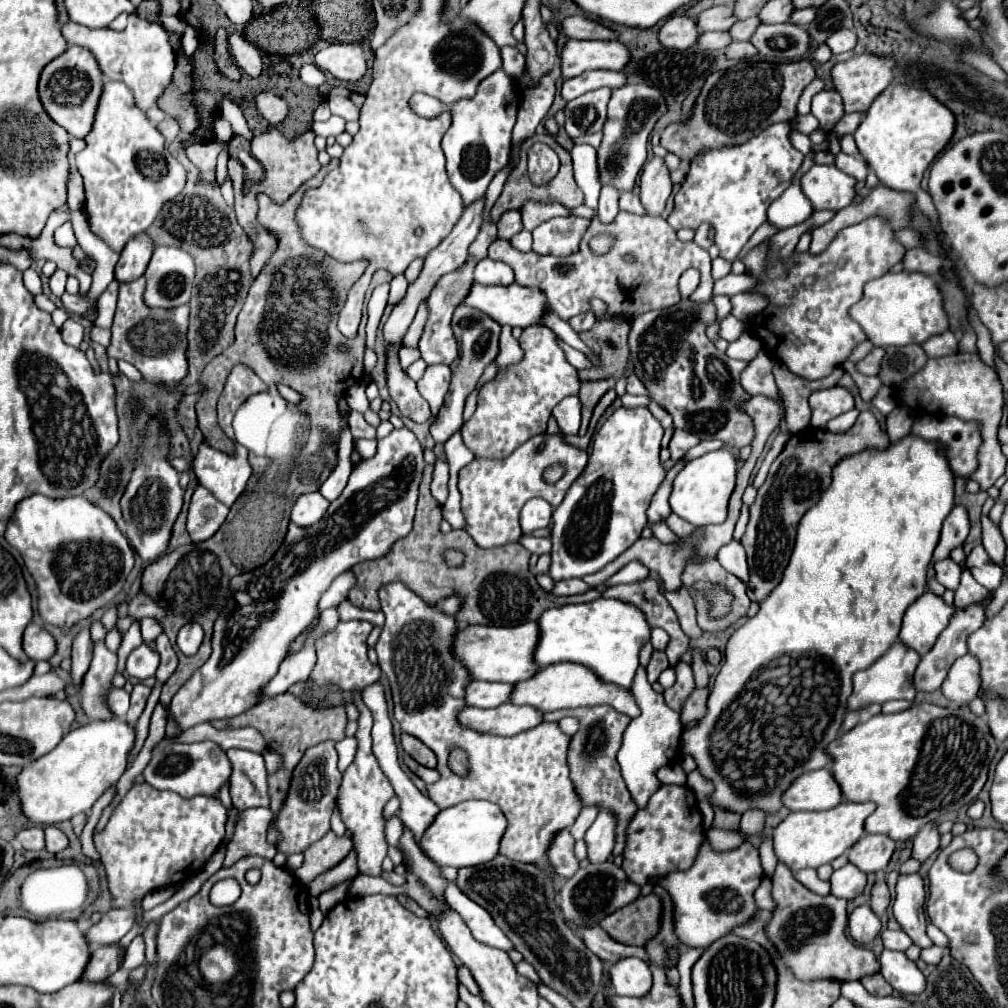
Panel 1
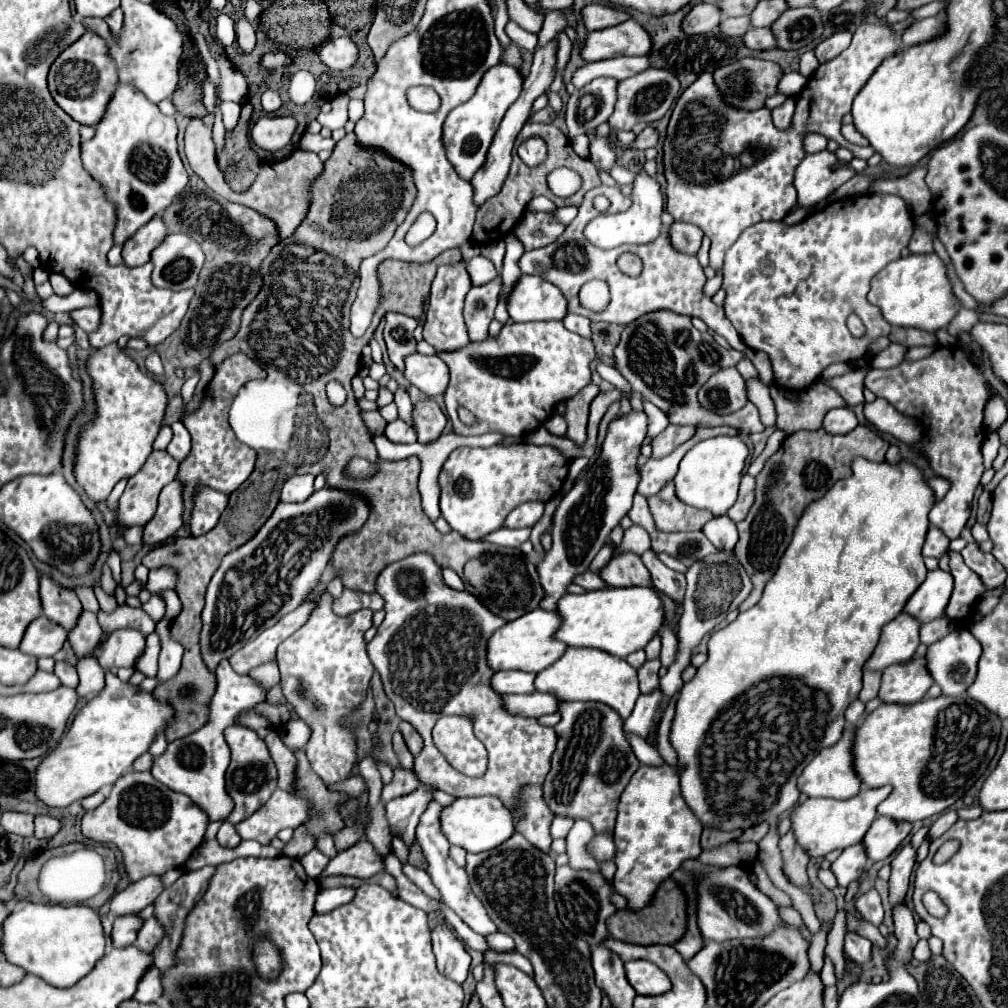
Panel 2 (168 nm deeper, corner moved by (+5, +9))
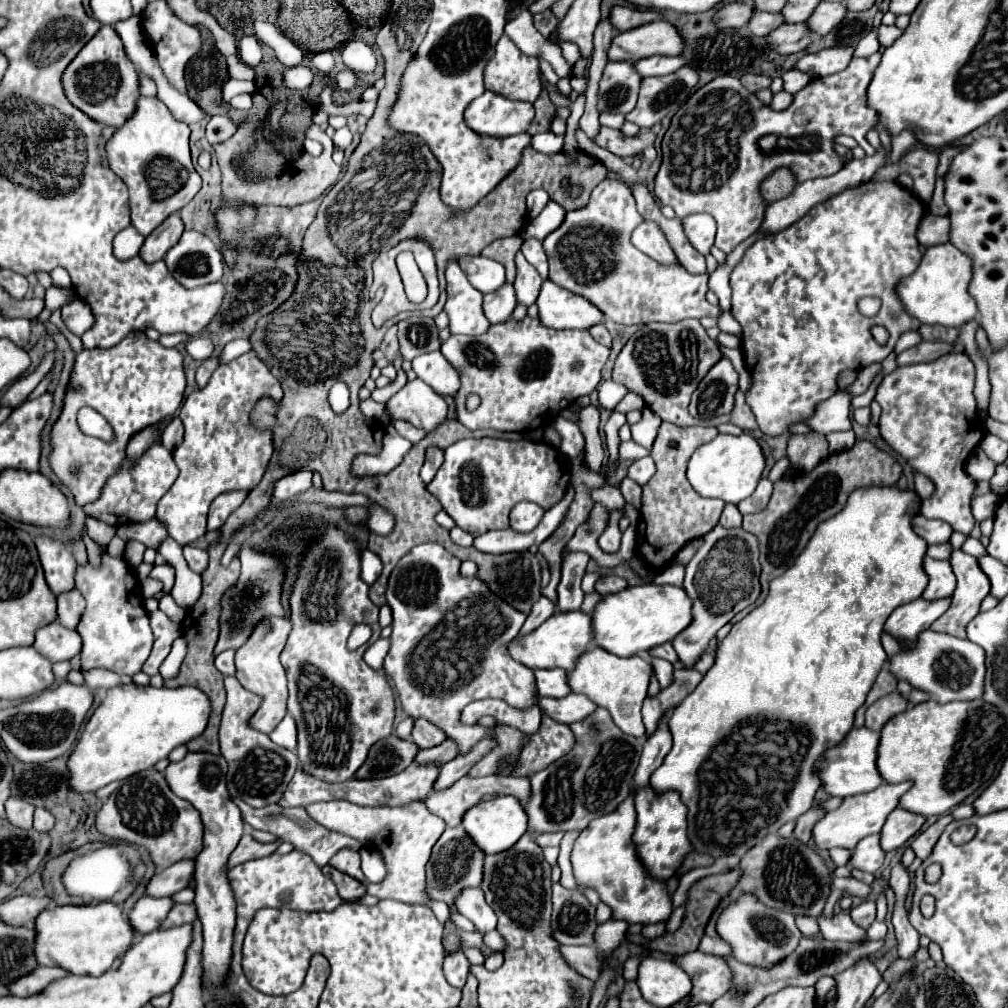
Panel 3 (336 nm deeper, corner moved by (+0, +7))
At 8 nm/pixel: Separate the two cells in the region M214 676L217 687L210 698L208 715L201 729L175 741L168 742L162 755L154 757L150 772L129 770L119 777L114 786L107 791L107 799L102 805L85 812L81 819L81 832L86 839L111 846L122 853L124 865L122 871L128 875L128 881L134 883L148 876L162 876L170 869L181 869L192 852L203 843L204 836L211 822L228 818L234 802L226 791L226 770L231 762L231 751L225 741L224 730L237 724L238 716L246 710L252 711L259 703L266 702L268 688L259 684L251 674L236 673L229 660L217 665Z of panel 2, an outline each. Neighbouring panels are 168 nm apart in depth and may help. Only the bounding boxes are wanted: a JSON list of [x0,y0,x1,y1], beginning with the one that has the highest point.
[[149,660,268,822],[81,770,211,883]]

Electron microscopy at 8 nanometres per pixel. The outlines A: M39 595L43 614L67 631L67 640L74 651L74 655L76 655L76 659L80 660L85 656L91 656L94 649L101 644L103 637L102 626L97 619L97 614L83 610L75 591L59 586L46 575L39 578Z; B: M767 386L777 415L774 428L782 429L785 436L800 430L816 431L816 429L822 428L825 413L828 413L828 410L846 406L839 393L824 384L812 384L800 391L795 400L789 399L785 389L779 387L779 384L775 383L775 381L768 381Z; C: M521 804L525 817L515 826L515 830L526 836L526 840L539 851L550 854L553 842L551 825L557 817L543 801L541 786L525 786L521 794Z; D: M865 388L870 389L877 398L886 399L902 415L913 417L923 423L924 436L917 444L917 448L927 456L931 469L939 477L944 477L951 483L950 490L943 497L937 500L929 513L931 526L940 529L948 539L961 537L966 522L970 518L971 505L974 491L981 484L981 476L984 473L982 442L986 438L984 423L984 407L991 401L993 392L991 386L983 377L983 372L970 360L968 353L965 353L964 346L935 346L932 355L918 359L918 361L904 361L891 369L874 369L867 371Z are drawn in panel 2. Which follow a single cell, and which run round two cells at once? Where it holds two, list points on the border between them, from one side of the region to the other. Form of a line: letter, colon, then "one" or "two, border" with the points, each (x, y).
A: two, border (82, 609), (76, 624), (67, 632)
B: one
C: one
D: one

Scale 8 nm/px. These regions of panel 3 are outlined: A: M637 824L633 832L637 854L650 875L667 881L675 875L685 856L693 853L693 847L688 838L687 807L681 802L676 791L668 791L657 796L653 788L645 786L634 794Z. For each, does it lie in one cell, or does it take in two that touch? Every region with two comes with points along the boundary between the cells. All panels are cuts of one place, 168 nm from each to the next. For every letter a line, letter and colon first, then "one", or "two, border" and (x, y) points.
A: one

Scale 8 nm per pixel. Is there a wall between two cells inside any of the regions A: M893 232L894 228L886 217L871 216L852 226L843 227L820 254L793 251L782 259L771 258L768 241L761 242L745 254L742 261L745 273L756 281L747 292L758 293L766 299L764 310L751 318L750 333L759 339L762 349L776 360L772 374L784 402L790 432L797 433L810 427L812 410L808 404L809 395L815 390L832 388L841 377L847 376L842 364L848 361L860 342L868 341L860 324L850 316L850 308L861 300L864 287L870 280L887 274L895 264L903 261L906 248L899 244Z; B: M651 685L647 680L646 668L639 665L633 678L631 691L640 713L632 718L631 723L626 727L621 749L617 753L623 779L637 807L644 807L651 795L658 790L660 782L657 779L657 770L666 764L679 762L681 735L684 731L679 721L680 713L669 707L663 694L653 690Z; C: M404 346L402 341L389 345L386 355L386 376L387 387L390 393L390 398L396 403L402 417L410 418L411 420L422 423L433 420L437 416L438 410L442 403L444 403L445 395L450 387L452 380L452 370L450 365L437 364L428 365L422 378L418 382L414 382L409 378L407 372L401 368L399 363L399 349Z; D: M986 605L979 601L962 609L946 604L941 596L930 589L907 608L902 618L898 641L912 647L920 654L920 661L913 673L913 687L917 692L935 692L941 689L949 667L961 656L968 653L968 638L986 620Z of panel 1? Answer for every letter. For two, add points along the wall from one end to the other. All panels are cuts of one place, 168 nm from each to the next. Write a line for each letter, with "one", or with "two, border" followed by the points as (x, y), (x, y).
A: two, border (776, 361), (786, 365), (799, 377), (809, 380), (829, 375), (841, 366)
B: one
C: two, border (416, 382), (416, 389), (428, 403), (429, 411), (433, 417)
D: two, border (956, 609), (952, 618), (940, 632), (930, 649), (920, 657)

